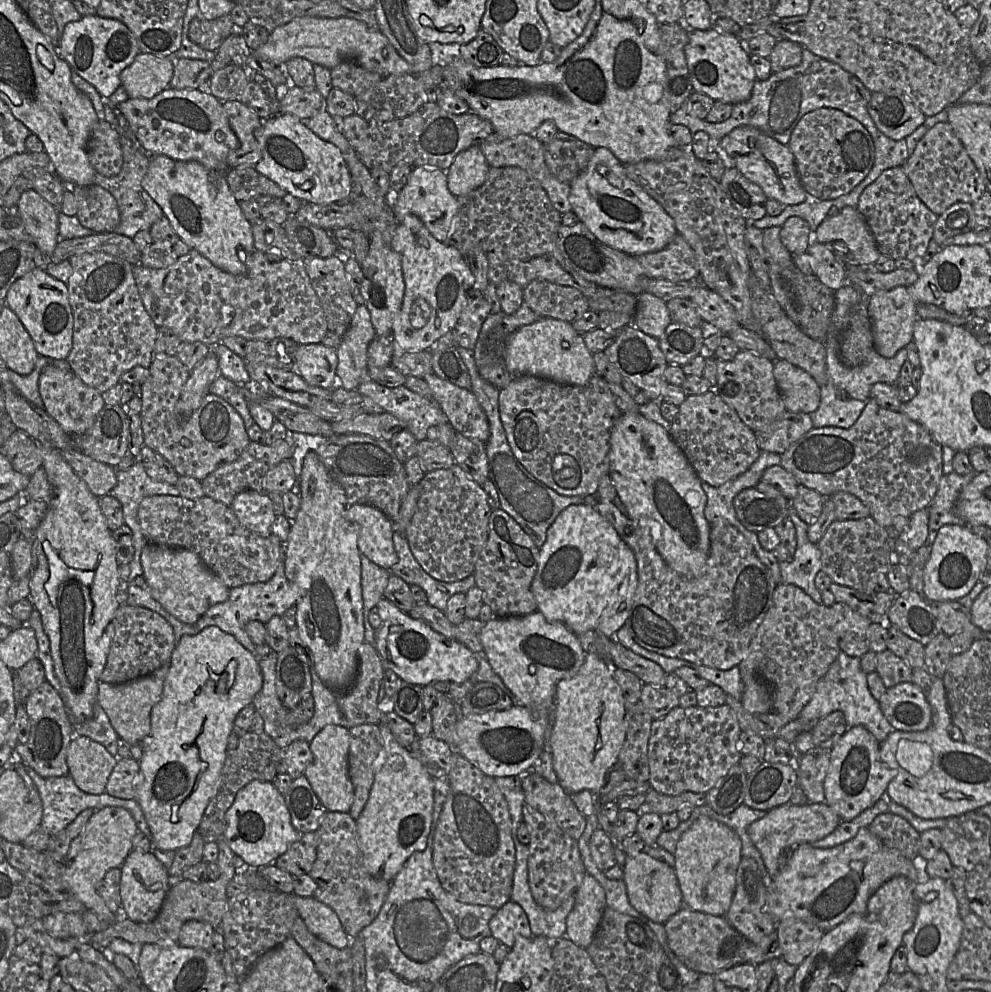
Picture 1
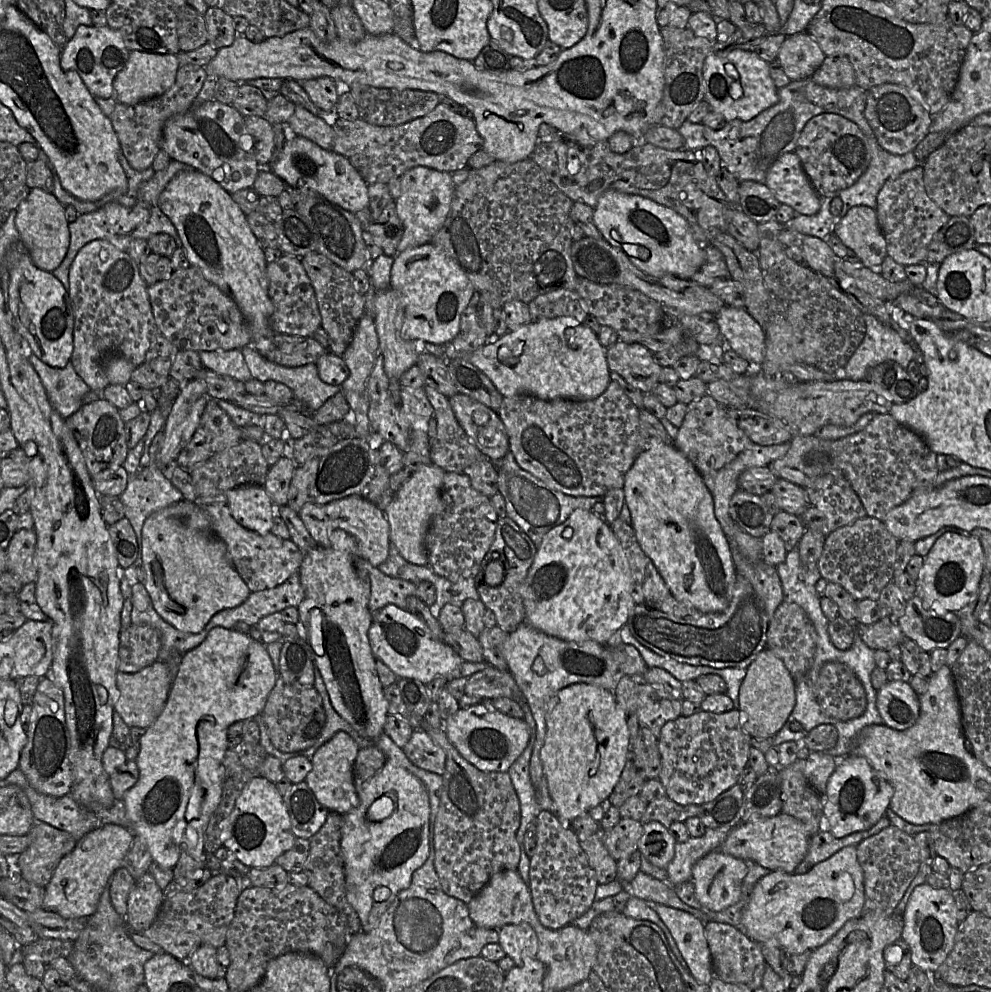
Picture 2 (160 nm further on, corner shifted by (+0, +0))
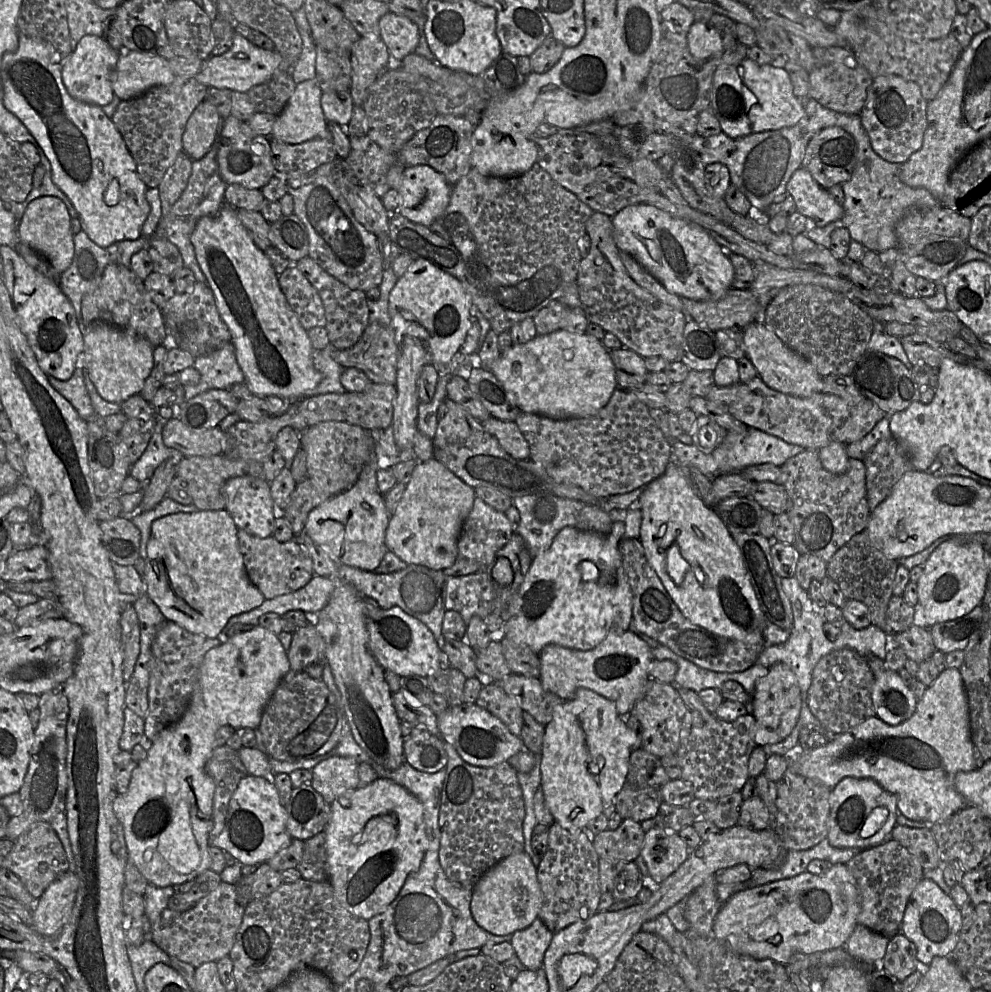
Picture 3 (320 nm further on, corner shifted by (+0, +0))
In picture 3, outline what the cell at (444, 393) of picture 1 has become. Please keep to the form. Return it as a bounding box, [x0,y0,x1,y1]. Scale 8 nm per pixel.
[481,416,529,460]

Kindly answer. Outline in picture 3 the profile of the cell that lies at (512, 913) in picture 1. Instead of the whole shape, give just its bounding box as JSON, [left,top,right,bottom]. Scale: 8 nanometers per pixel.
[510,917,553,971]

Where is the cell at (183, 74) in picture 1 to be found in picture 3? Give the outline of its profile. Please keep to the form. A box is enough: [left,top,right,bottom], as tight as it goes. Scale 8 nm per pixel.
[112,76,208,188]

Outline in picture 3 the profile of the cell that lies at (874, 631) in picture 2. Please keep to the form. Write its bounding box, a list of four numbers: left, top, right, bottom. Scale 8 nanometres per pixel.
[894,624,936,663]

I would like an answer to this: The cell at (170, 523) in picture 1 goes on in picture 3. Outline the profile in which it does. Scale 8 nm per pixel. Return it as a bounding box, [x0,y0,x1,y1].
[237,529,313,599]

